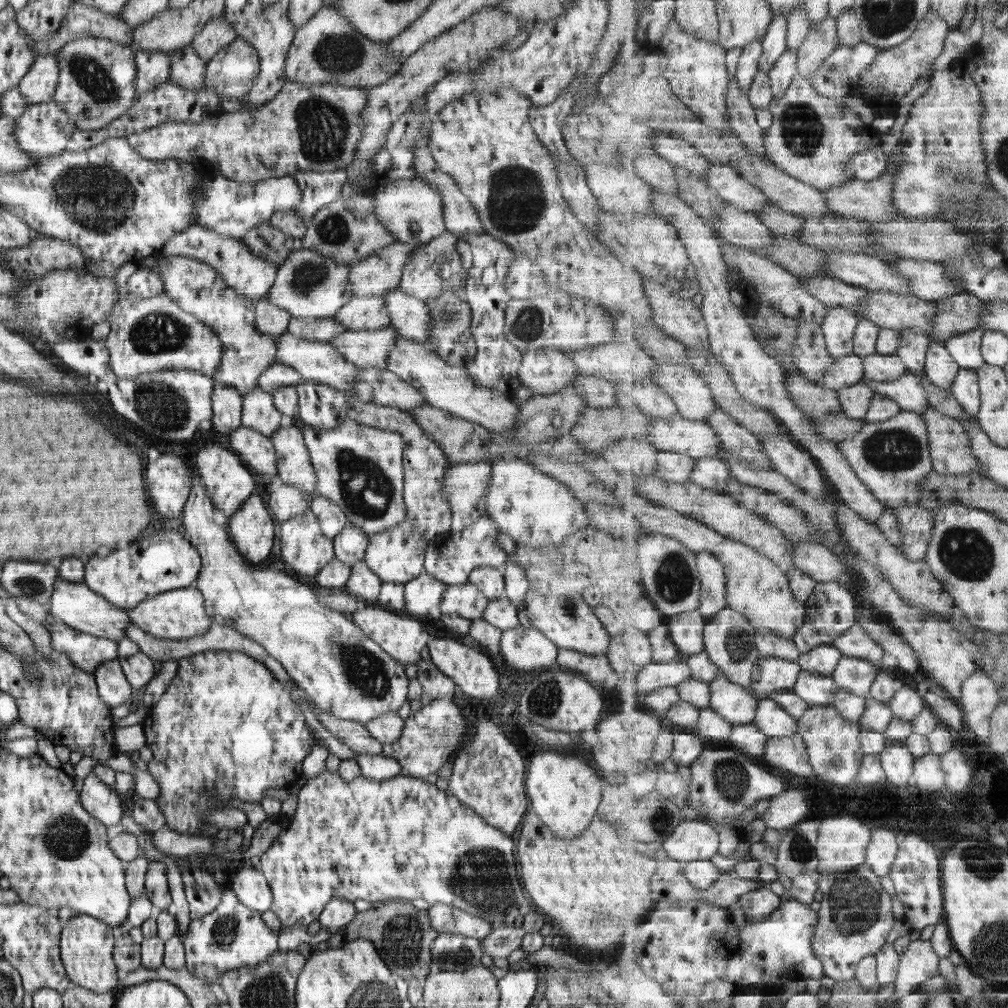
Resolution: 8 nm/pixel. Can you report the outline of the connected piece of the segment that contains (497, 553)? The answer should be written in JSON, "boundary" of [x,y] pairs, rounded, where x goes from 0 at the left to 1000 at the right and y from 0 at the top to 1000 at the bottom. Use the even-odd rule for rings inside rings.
{"boundary":[[[476,513],[473,518],[464,522],[456,529],[440,529],[425,536],[422,545],[421,567],[435,577],[444,580],[461,579],[465,576],[465,569],[477,563],[499,564],[502,560],[503,550],[494,542],[493,521],[486,516],[486,513]]]}

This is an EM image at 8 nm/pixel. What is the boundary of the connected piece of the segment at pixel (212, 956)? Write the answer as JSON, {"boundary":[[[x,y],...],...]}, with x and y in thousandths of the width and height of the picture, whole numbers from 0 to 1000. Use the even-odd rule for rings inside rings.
{"boundary":[[[227,874],[220,878],[220,882],[217,898],[210,905],[189,913],[182,931],[185,959],[203,975],[217,974],[224,963],[260,956],[277,942],[276,929],[262,916],[259,905],[237,894]]]}

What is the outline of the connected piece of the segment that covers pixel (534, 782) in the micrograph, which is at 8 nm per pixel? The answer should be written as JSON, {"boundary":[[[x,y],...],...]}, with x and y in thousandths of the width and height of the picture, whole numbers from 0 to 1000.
{"boundary":[[[540,746],[526,754],[521,785],[528,804],[552,829],[575,829],[587,815],[596,795],[596,784],[603,772],[589,766],[579,755],[566,749]]]}

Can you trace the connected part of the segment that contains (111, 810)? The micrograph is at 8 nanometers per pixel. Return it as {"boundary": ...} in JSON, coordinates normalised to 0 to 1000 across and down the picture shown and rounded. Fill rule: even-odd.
{"boundary":[[[90,765],[83,773],[78,788],[81,801],[104,820],[120,817],[120,810],[126,803],[124,793],[112,781],[103,778],[93,766]]]}

